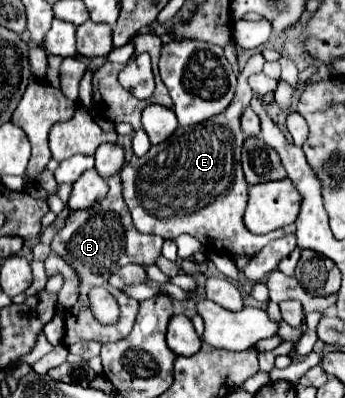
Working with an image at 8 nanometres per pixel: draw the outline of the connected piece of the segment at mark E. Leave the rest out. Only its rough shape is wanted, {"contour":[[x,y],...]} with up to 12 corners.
{"contour":[[247,61],[227,111],[121,169],[137,231],[193,235],[255,255],[296,232],[253,235],[239,119]]}

